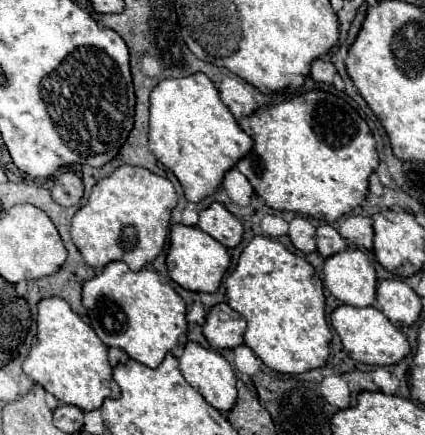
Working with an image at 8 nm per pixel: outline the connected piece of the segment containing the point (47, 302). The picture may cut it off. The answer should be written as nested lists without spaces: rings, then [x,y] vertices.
[[[61,297],[41,299],[37,323],[37,343],[31,347],[31,353],[23,363],[27,377],[43,385],[59,401],[83,411],[95,411],[105,399],[117,399],[121,395],[119,385],[113,381],[113,369],[107,361],[107,347],[95,331],[71,311],[67,301]]]

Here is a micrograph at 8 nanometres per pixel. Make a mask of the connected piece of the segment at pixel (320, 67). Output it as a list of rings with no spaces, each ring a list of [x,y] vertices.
[[[317,59],[317,61],[311,65],[311,77],[313,77],[317,83],[327,83],[327,85],[331,85],[331,83],[333,83],[333,77],[335,77],[335,67],[333,67],[333,63],[323,61],[323,59]]]

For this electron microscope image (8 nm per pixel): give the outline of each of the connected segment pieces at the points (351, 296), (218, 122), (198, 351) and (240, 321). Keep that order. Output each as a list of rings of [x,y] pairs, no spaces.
[[[345,249],[325,259],[322,280],[326,290],[341,303],[369,307],[375,301],[375,267],[359,249]]]
[[[203,75],[165,79],[151,91],[149,149],[179,179],[189,201],[199,203],[213,195],[225,173],[253,149],[253,139],[241,131],[231,111],[223,105],[213,81]]]
[[[193,341],[185,345],[179,359],[185,381],[203,395],[203,399],[221,413],[229,413],[237,403],[233,367],[213,349],[205,349]]]
[[[219,303],[211,307],[207,321],[203,325],[203,335],[207,337],[209,345],[217,351],[221,349],[235,349],[243,343],[245,333],[245,317],[233,311],[227,303]]]

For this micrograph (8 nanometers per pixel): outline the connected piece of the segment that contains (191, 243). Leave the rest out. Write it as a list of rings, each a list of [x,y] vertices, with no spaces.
[[[173,225],[169,233],[169,241],[171,241],[167,253],[169,277],[183,289],[197,293],[215,293],[219,289],[225,271],[231,265],[231,257],[227,249],[199,227],[187,227],[187,225]]]

